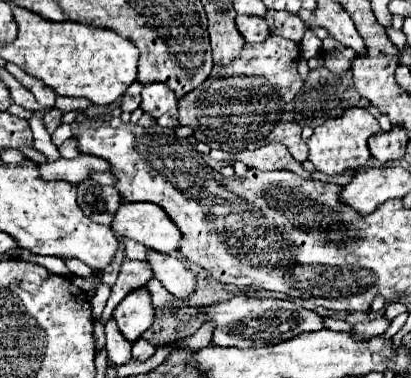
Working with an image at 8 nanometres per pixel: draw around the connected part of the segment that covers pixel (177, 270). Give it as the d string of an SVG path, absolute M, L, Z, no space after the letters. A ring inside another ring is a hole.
M147 251L149 253L149 263L153 267L155 279L161 281L161 285L173 293L175 297L189 297L195 291L197 279L193 275L193 271L189 271L185 267L183 261L179 261L177 257L171 255L163 255L157 251Z

